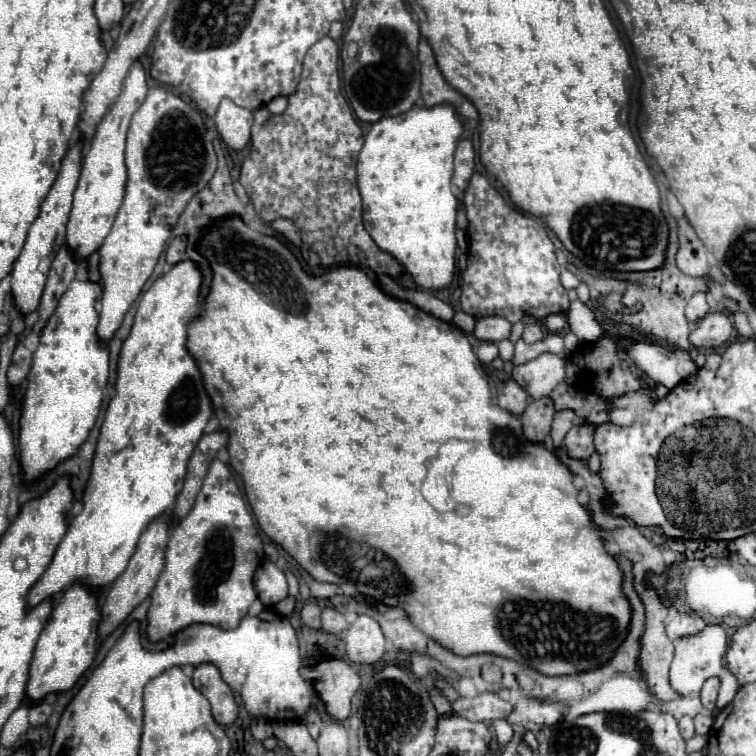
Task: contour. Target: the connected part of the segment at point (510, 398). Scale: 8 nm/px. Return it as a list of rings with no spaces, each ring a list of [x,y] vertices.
[[[508,381],[504,386],[502,393],[498,395],[500,409],[520,417],[528,405],[528,395],[524,393],[524,389],[520,389],[520,385],[516,385],[516,381]]]

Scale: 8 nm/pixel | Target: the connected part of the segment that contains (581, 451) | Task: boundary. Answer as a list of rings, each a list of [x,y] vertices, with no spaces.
[[[576,425],[576,427],[572,427],[564,437],[564,447],[568,451],[568,457],[586,461],[594,453],[592,435],[594,435],[592,425]]]

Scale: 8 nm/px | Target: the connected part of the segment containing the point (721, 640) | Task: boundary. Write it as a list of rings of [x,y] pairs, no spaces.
[[[708,625],[696,637],[678,639],[676,641],[676,653],[674,653],[674,659],[670,665],[670,687],[678,695],[698,693],[706,679],[718,677],[724,671],[722,657],[726,655],[726,649],[728,649],[728,641],[726,641],[726,631],[722,625]]]

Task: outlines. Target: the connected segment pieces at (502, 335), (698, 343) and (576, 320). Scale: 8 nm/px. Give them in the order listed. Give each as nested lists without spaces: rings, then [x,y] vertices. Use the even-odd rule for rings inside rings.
[[[486,316],[480,317],[476,321],[476,327],[474,327],[474,337],[478,341],[502,341],[502,339],[508,339],[510,335],[510,323],[500,316]]]
[[[714,311],[696,323],[690,341],[694,347],[716,349],[718,345],[726,345],[730,335],[732,335],[730,315],[726,315],[724,311]]]
[[[572,301],[570,311],[568,311],[568,323],[572,333],[580,339],[582,344],[592,344],[592,341],[602,337],[602,329],[594,319],[594,313],[582,303],[582,301]]]

